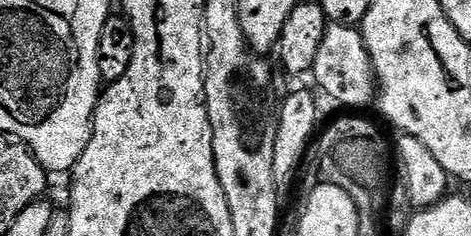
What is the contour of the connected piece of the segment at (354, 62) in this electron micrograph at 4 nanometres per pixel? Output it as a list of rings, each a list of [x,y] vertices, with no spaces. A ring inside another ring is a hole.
[[[328,23],[324,40],[317,50],[313,68],[315,83],[335,103],[343,107],[363,107],[377,95],[375,70],[363,40],[362,30],[358,26],[346,23]]]

